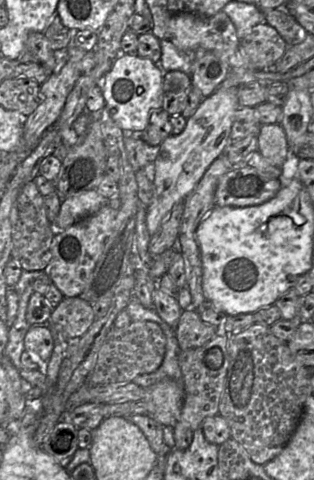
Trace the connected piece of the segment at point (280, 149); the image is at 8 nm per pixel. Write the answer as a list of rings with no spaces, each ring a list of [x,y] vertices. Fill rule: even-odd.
[[[280,124],[261,126],[258,151],[269,163],[282,167],[288,157],[289,147],[285,131]]]

